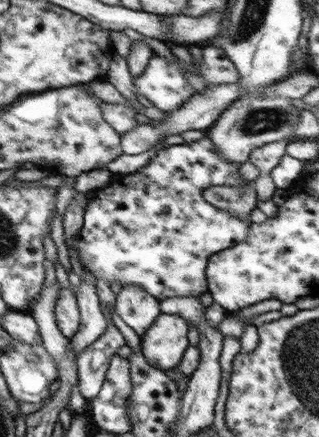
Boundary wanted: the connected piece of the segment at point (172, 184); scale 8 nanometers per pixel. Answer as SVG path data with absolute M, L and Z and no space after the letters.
M207 137L183 145L159 150L147 165L136 173L115 177L105 190L98 189L89 196L84 211L84 226L71 242L69 252L78 253L77 262L89 268L97 278L120 281L122 287L137 284L160 302L170 297L201 296L208 291L208 261L216 253L243 241L250 230L249 219L241 219L228 211L217 209L202 196L209 186L244 186L251 184L239 176L239 163L225 161Z

